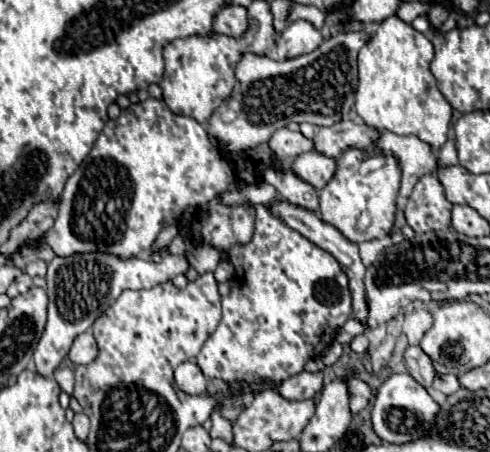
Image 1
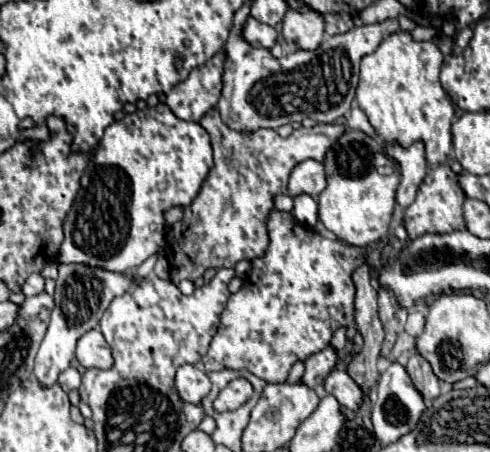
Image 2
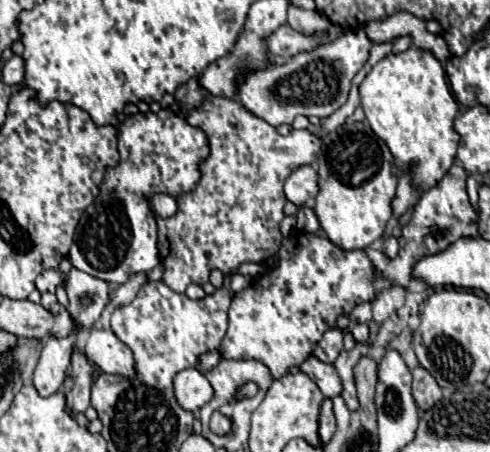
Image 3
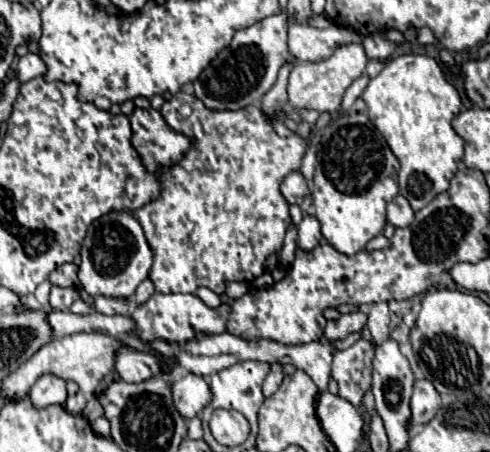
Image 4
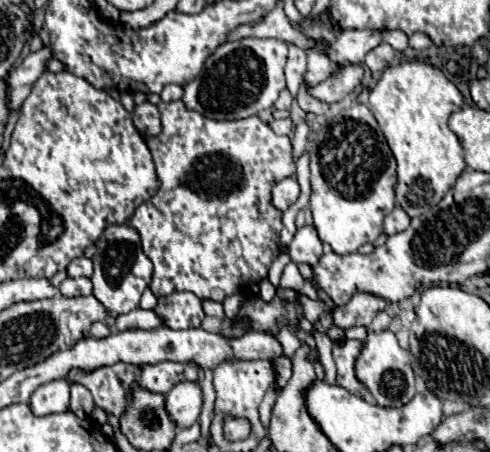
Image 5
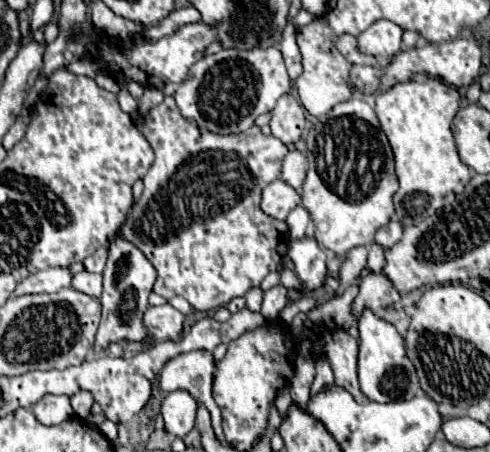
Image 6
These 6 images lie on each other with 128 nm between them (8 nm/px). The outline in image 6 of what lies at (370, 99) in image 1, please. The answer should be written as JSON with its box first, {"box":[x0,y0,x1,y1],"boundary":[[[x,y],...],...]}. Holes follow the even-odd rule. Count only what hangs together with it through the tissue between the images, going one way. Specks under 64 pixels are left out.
{"box":[374,78,470,226],"boundary":[[[438,78],[398,82],[376,96],[374,110],[396,160],[400,188],[394,194],[394,208],[404,226],[420,224],[420,220],[432,216],[444,204],[450,204],[456,194],[464,192],[464,186],[470,180],[470,168],[458,158],[450,130],[458,108],[460,94]]]}

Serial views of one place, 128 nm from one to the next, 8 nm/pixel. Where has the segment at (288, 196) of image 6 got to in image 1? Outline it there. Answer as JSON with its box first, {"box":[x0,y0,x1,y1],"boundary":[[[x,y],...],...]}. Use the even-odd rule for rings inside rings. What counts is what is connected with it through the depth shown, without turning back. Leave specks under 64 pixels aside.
{"box":[292,150,336,190],"boundary":[[[312,150],[312,152],[306,152],[304,156],[298,156],[292,162],[292,172],[320,190],[334,176],[336,160],[330,156],[324,156],[322,152]]]}

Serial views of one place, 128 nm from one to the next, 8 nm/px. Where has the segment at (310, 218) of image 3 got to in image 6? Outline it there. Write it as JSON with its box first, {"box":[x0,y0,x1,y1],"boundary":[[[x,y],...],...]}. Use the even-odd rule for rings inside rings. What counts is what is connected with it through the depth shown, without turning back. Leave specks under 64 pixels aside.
{"box":[288,238,326,292],"boundary":[[[314,238],[292,240],[288,258],[296,264],[296,276],[304,282],[304,292],[312,292],[324,284],[326,278],[326,254]]]}

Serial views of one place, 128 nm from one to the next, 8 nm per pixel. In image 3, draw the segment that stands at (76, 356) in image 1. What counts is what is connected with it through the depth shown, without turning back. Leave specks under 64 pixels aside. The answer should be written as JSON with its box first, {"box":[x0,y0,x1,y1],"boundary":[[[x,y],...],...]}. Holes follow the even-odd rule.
{"box":[84,328,134,376],"boundary":[[[92,328],[90,336],[84,344],[84,354],[90,362],[94,362],[106,374],[120,374],[120,376],[134,376],[134,360],[132,352],[128,352],[126,344],[120,344],[110,330]]]}

